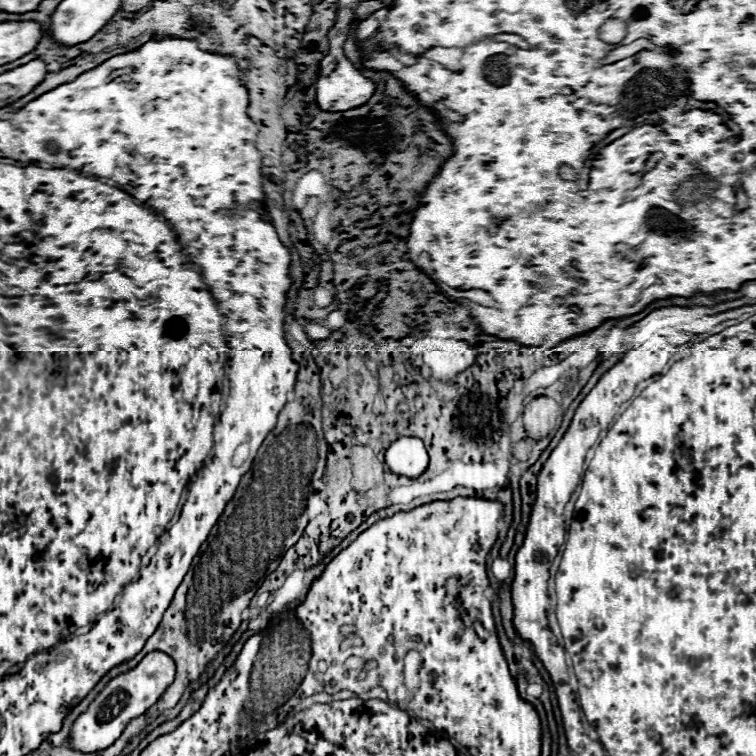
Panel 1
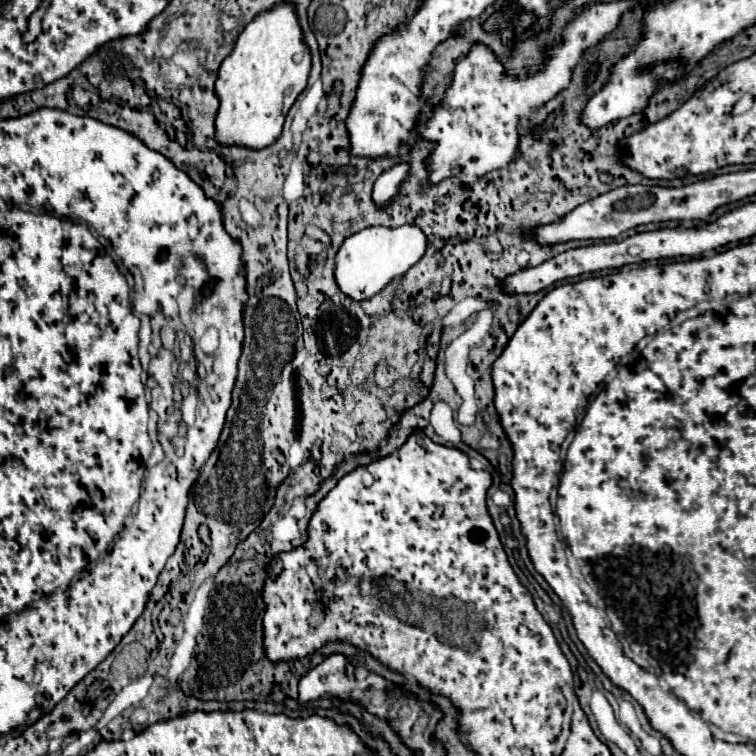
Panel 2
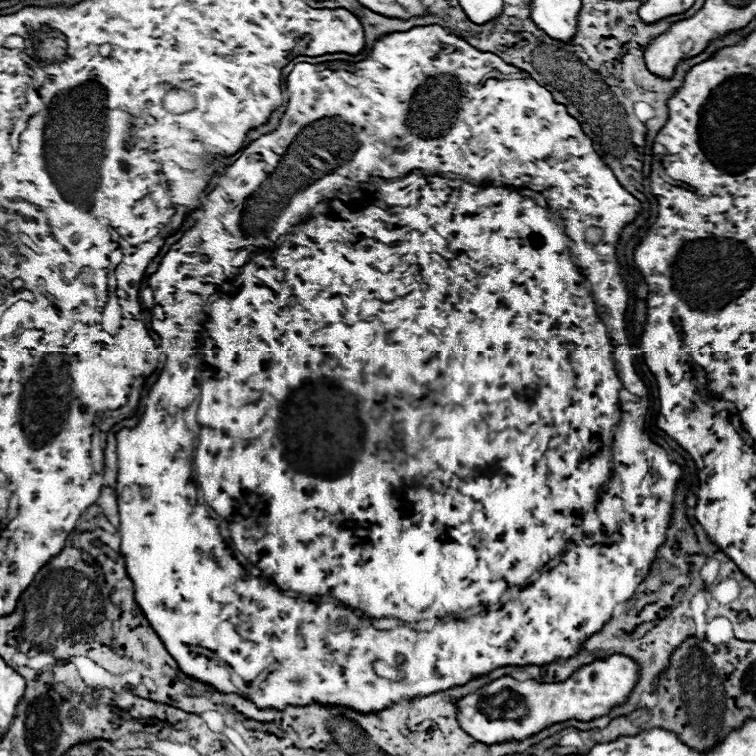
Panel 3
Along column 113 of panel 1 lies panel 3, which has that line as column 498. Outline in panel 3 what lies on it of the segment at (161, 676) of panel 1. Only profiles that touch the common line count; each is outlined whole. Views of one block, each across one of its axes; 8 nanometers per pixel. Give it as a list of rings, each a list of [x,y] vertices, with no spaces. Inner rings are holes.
[[[622,654],[582,666],[566,682],[556,684],[542,684],[536,680],[520,682],[512,676],[502,676],[478,692],[458,700],[458,722],[464,732],[484,744],[502,744],[510,740],[522,742],[558,722],[572,718],[590,722],[606,716],[614,706],[626,704],[638,680],[640,664]]]

